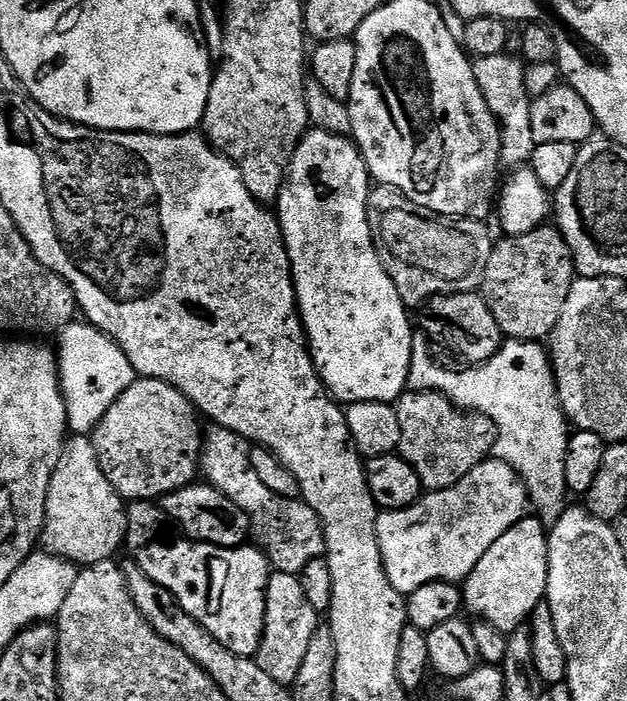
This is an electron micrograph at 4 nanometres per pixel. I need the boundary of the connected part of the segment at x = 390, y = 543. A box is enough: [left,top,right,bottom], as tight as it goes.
[376,458,529,594]

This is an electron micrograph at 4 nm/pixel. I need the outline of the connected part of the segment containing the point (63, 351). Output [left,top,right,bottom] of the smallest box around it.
[58,322,138,434]

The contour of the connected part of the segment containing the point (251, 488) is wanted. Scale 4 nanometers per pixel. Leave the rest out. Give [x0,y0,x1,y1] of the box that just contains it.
[202,426,326,572]

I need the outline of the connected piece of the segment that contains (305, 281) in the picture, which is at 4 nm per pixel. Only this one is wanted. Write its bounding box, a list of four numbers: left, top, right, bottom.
[278,130,414,406]

